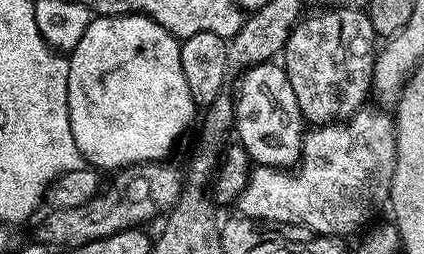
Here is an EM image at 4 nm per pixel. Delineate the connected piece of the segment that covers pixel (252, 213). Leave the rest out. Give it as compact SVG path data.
M365 106L346 120L309 127L300 163L291 170L251 169L245 189L234 203L235 210L240 211L237 213L257 222L306 226L317 236L348 238L351 232L359 233L373 219L371 216L389 203L392 194L396 121L384 112L380 106Z

